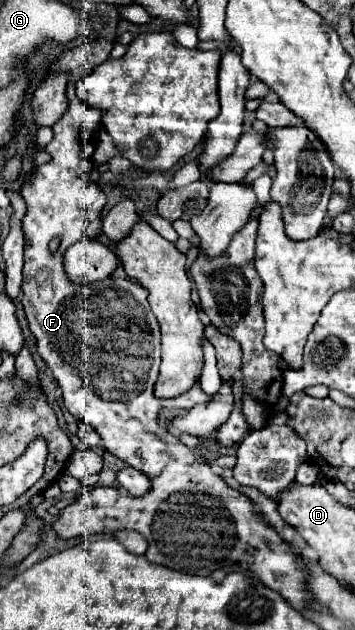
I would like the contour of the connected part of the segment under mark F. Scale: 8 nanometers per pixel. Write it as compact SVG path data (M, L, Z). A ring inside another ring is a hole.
M106 17L106 29L98 41L92 45L86 45L82 49L64 51L56 63L50 67L50 71L68 71L68 89L66 95L70 99L70 105L62 119L54 123L54 139L44 147L46 153L52 155L52 161L48 165L40 165L38 173L22 185L22 197L28 205L26 217L22 219L24 227L24 281L22 281L22 305L26 311L26 319L30 323L30 331L38 341L38 353L46 361L46 365L52 369L58 385L64 393L64 407L78 419L86 421L94 427L94 431L102 439L102 447L116 455L128 465L146 473L150 479L151 490L144 497L132 497L124 495L118 489L92 489L86 497L78 497L72 505L68 505L60 519L54 523L54 531L62 539L86 535L86 533L112 533L116 529L134 529L142 533L148 541L146 557L152 563L190 573L190 575L210 575L214 569L230 569L232 571L250 571L256 575L262 583L266 583L270 589L284 595L284 599L300 613L312 607L312 595L306 591L308 573L302 561L302 555L286 541L282 539L274 527L264 519L264 515L252 505L252 501L240 493L238 489L232 489L220 475L216 475L210 465L206 467L206 459L198 457L188 449L180 439L176 439L172 433L164 433L164 427L158 425L158 413L164 407L174 409L190 409L198 403L210 401L208 395L202 393L200 383L196 383L188 393L180 395L178 399L156 399L152 395L154 383L158 379L158 367L160 367L160 329L154 313L150 311L150 305L146 301L148 291L140 287L138 283L132 283L130 279L106 279L90 285L74 285L68 281L68 277L62 273L62 255L68 245L80 241L80 239L94 239L102 234L102 207L106 205L106 195L100 191L98 183L94 183L88 177L90 165L92 165L92 153L94 145L90 141L90 135L84 133L88 129L86 125L92 125L92 113L94 109L86 107L78 95L76 95L76 79L86 77L96 65L104 63L112 51L112 39L116 31L118 17ZM52 237L60 237L60 247L56 253L48 249L48 243Z

